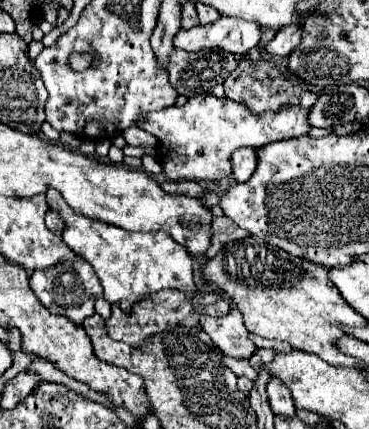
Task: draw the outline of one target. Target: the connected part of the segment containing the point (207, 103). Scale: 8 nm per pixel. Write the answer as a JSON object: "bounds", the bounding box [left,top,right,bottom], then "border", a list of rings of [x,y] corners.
{"bounds":[137,94,309,182],"border":[[[197,94],[195,98],[189,98],[185,106],[169,106],[157,112],[149,112],[137,118],[137,126],[145,132],[151,132],[159,142],[157,158],[163,166],[163,174],[167,180],[181,182],[181,180],[221,180],[231,174],[231,154],[237,148],[261,148],[271,142],[289,140],[297,136],[305,136],[309,132],[307,122],[307,110],[299,110],[299,106],[285,106],[277,114],[251,114],[249,110],[243,110],[237,102],[231,102],[227,98],[215,98],[211,94]]]}

